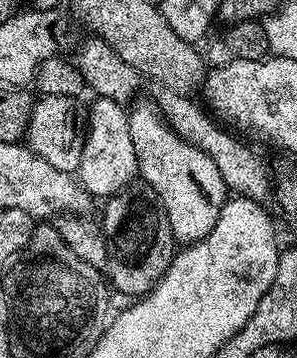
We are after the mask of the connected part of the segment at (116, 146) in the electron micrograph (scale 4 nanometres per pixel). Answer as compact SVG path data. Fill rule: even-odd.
M97 97L94 102L93 110L87 113L85 146L81 152L76 176L90 198L108 199L120 189L134 184L138 176L137 160L135 147L131 143L131 127L126 106L120 101L112 101L106 97Z

